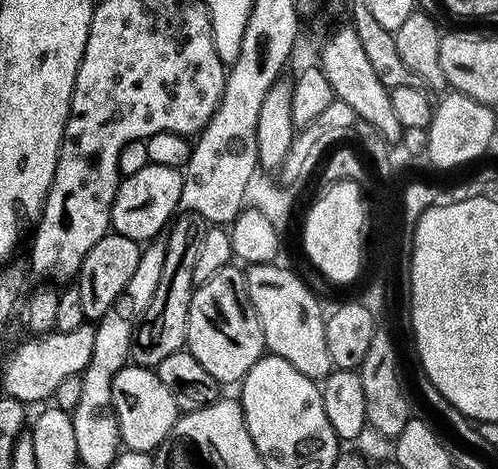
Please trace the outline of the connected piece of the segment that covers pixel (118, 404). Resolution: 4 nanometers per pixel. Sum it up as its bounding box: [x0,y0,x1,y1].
[112,364,178,451]

